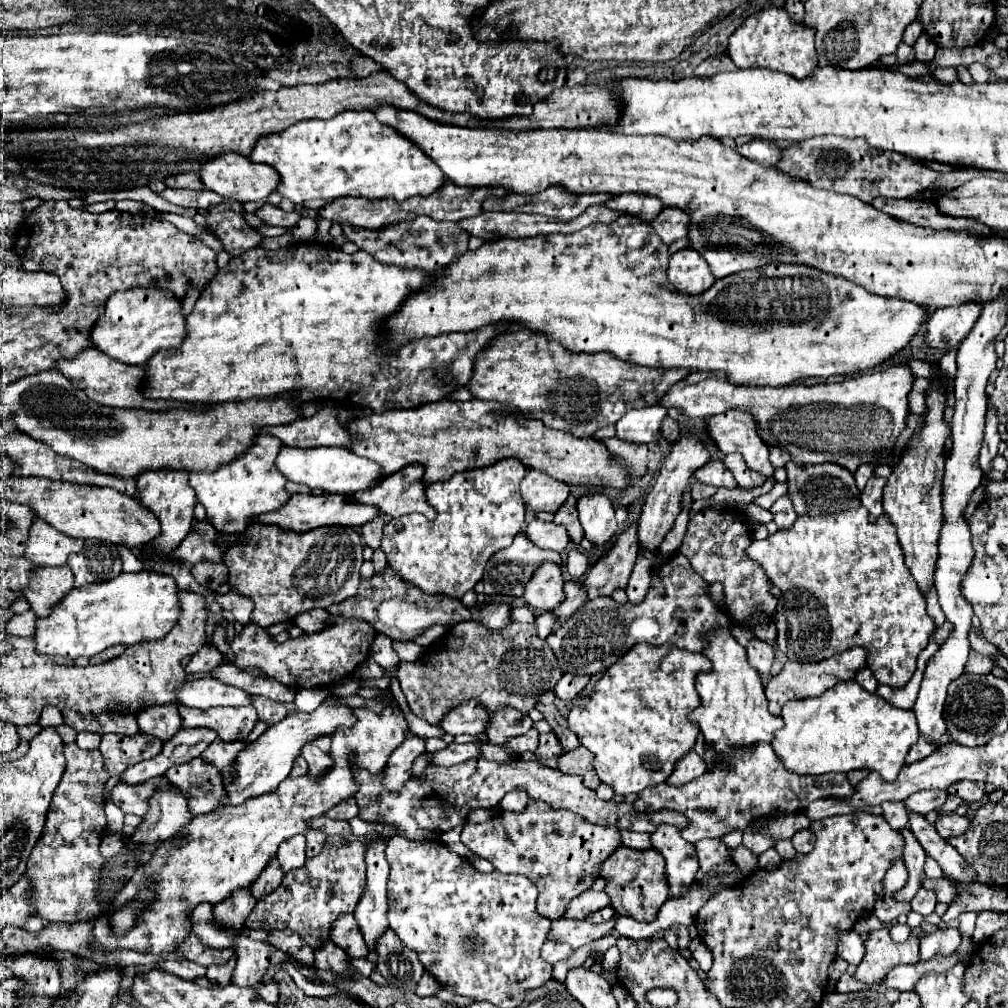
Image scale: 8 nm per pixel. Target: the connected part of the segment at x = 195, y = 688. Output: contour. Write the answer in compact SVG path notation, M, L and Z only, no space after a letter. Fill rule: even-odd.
M200 678L184 682L176 688L176 700L188 708L208 710L216 706L248 706L250 696L240 688L222 684L216 678Z

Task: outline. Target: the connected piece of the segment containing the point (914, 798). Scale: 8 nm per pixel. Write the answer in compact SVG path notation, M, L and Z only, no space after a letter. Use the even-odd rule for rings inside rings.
M922 790L906 798L906 808L918 812L918 814L928 814L930 810L938 810L944 802L948 800L948 794L944 790Z

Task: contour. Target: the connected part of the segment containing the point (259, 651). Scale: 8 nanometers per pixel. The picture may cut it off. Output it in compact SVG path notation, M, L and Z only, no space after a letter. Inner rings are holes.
M330 614L322 630L290 638L284 644L276 644L262 628L248 630L246 624L242 634L230 642L230 648L236 654L238 668L256 666L266 676L274 676L278 682L286 686L316 688L316 686L332 686L344 676L352 674L358 668L358 664L370 656L370 646L374 638L376 630L366 620L356 620L342 614Z

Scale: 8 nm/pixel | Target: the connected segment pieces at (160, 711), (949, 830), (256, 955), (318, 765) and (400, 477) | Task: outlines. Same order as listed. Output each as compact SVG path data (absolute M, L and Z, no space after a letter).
M176 704L148 706L138 712L138 726L140 726L140 732L152 734L166 742L180 730L178 706Z
M940 812L936 818L936 830L942 838L960 836L968 830L968 826L970 826L970 818L958 816L956 812Z
M240 932L240 936L236 938L234 950L238 954L238 964L232 982L236 982L238 986L258 986L268 966L274 966L282 960L290 960L292 964L296 964L292 958L284 958L280 950L276 950L272 944L264 940L254 940L244 932Z
M328 734L314 738L312 742L306 742L302 746L302 758L310 766L310 772L308 772L310 776L320 776L332 766L332 760L328 758L328 750L330 750L330 736Z
M408 464L398 472L380 478L378 486L356 492L350 496L352 502L376 506L384 518L400 518L412 512L424 514L428 520L436 518L436 512L424 498L424 468Z

